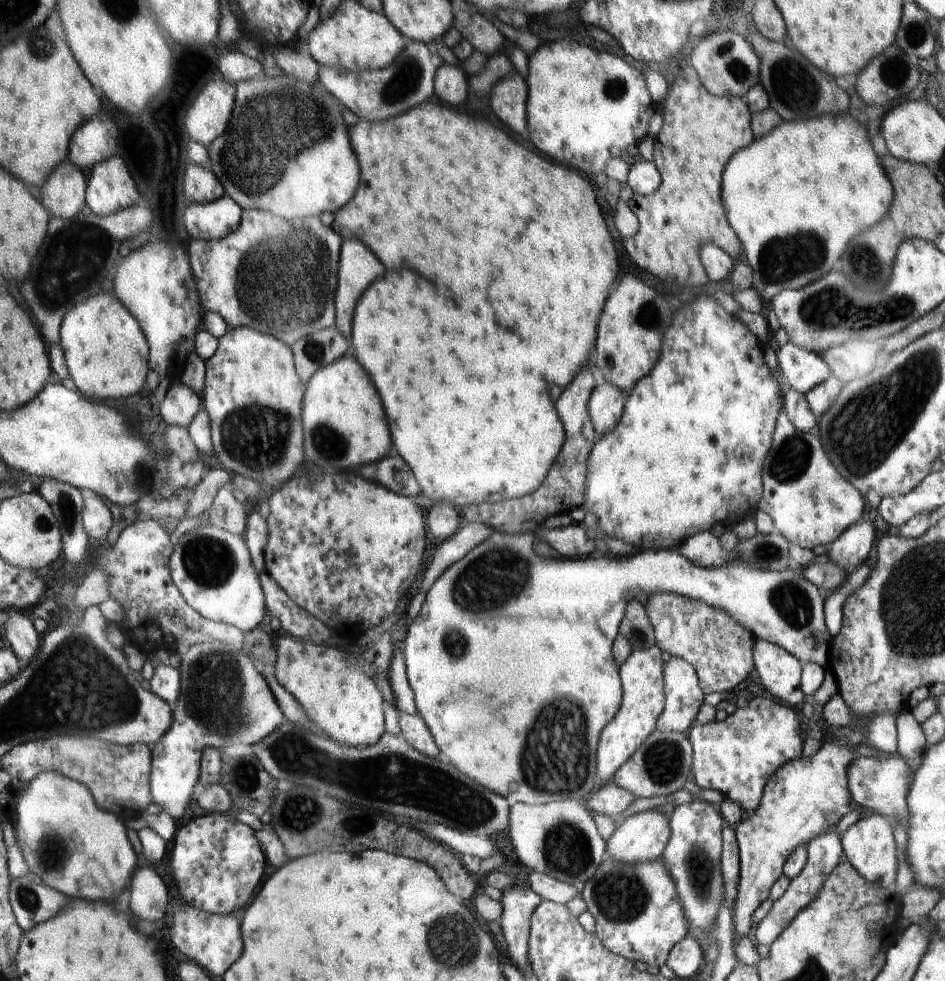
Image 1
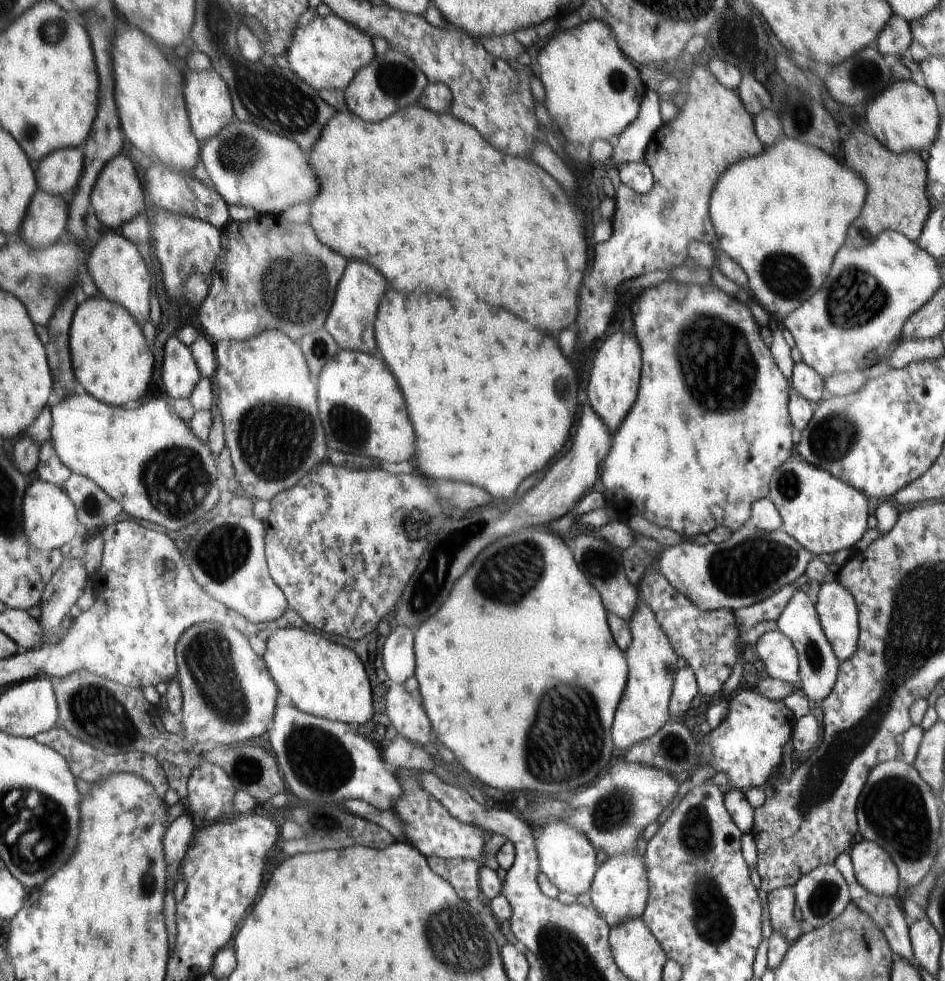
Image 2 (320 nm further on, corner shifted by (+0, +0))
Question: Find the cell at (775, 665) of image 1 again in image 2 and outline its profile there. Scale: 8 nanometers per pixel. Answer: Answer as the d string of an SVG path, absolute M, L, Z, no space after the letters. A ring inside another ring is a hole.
M778 629L762 634L756 642L756 655L765 664L764 674L800 688L799 658L793 642Z

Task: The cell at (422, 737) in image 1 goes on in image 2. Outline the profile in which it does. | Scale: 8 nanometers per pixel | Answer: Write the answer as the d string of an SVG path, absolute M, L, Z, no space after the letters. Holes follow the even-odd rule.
M392 683L385 696L386 716L390 719L392 726L398 733L404 735L408 740L414 741L417 745L424 746L434 740L432 725L422 704L418 703L414 696L404 685Z

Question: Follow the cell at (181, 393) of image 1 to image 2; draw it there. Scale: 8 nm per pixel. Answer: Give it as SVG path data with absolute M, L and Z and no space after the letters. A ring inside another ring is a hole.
M177 336L169 337L165 343L161 370L165 391L175 399L188 399L202 378L191 349Z

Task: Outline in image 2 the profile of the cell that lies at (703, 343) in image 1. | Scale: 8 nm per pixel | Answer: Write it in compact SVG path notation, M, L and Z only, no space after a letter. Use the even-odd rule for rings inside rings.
M666 279L652 287L642 289L636 300L636 310L632 312L634 322L632 335L635 336L641 350L642 372L636 402L620 428L615 432L612 450L608 452L601 465L599 488L606 500L606 506L616 512L618 520L628 522L633 516L642 516L648 522L666 526L680 536L696 538L708 534L716 527L726 527L733 533L751 518L751 506L754 501L766 497L769 482L775 470L792 454L793 424L789 415L788 403L791 395L790 380L778 369L770 348L760 337L760 325L746 303L727 295L712 284L696 285Z

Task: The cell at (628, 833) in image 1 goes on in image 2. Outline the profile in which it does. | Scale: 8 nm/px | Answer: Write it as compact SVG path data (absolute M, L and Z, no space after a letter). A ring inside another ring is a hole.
M636 854L607 858L598 866L591 884L591 891L585 900L593 905L604 922L613 929L631 919L641 918L649 898L649 884L643 856Z

